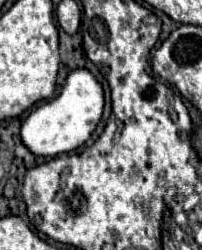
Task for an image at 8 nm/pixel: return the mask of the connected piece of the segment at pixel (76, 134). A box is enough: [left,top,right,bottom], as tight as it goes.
[21,68,103,158]

